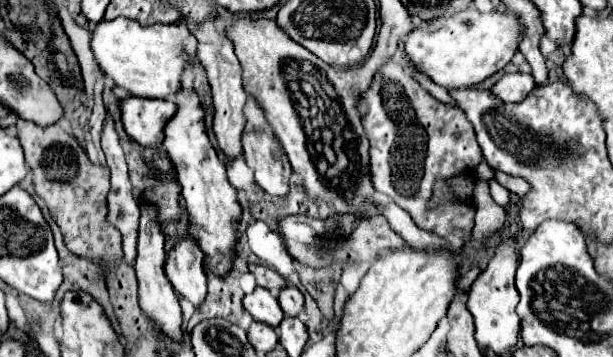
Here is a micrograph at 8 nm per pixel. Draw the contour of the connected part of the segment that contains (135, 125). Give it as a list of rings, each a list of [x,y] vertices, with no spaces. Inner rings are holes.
[[[125,97],[119,101],[121,121],[129,137],[143,147],[159,147],[163,141],[163,125],[177,113],[177,107],[169,99]]]

